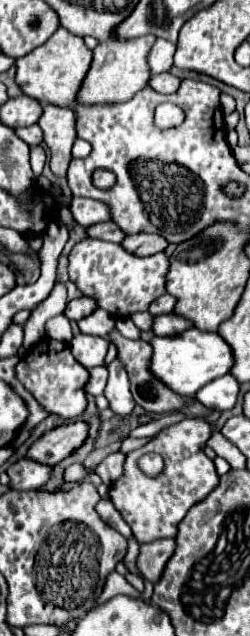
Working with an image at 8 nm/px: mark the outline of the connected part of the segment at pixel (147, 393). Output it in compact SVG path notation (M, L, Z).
M113 330L109 334L109 340L117 346L117 356L125 362L125 368L127 368L127 374L129 374L129 382L131 382L131 394L133 394L133 400L145 410L145 412L153 412L153 414L165 414L165 412L177 412L181 408L185 408L193 396L181 396L177 392L173 392L171 388L167 388L159 378L153 376L149 364L151 364L151 354L153 354L153 348L149 342L143 342L143 340L127 340L123 338L117 330Z

